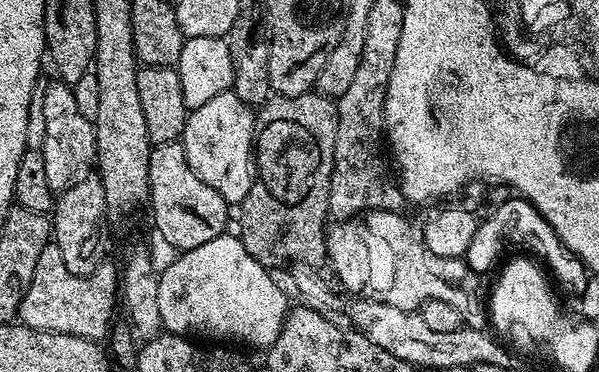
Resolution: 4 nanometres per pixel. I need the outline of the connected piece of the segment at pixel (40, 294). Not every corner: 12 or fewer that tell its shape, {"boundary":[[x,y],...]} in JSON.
{"boundary":[[43,246],[19,309],[28,328],[104,341],[118,269],[67,270]]}

